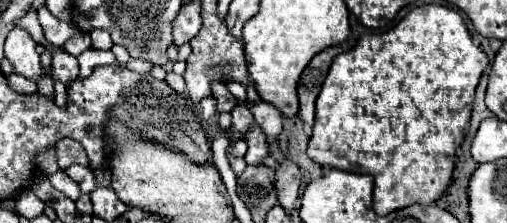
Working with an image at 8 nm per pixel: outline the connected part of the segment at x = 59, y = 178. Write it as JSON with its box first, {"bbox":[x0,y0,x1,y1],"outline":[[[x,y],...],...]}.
{"bbox":[49,171,81,201],"outline":[[[57,171],[57,173],[49,175],[49,181],[51,181],[51,185],[53,185],[55,189],[59,189],[61,193],[65,193],[69,199],[73,199],[73,201],[79,199],[81,189],[79,189],[63,171]]]}

